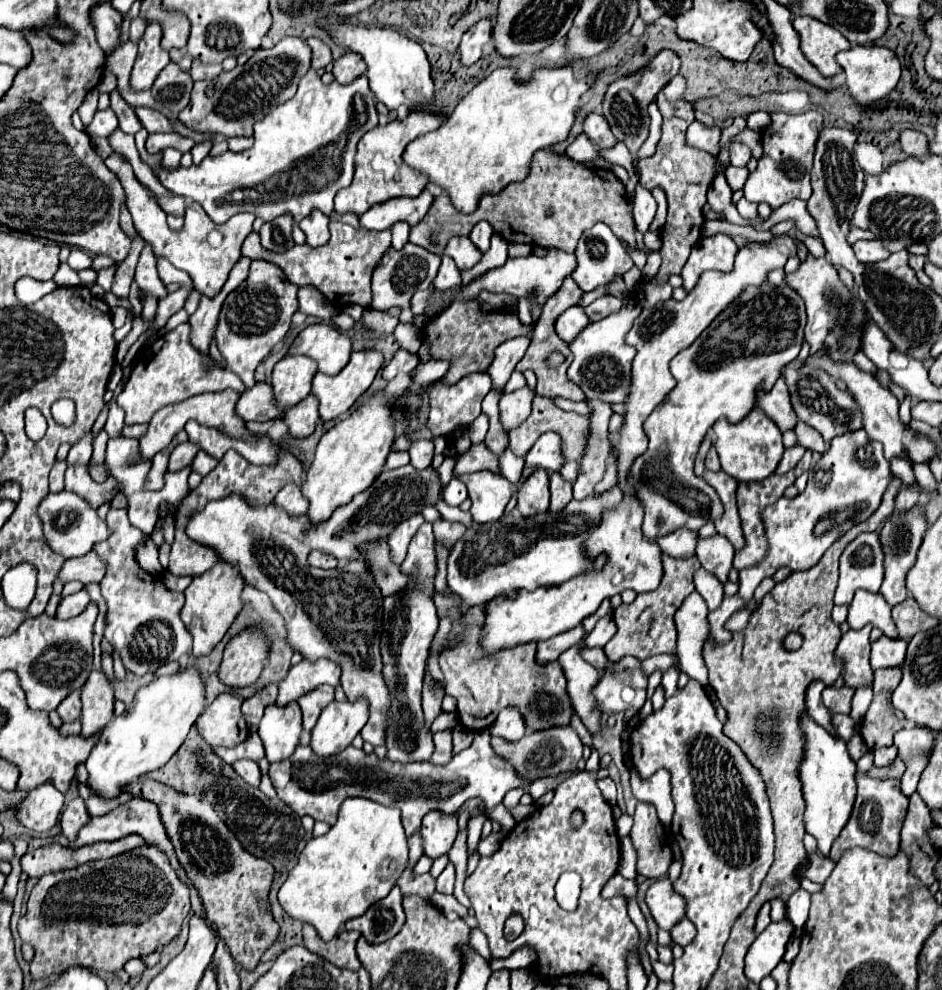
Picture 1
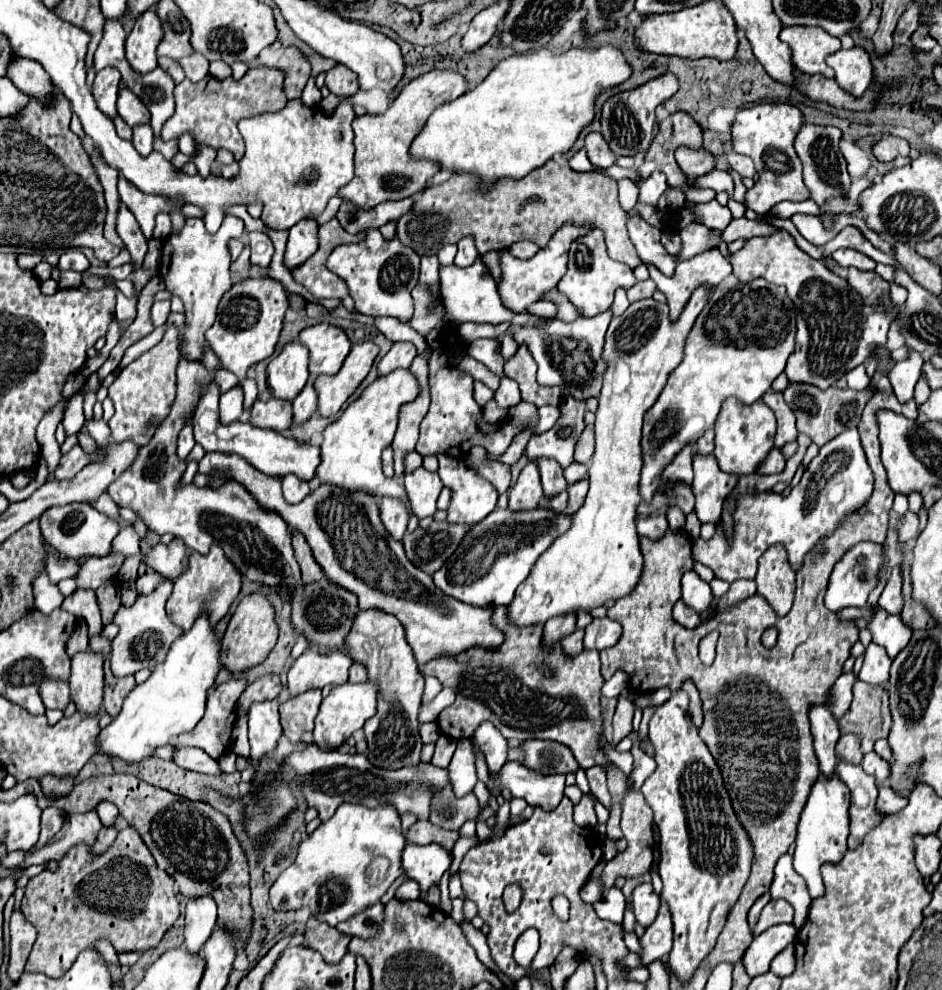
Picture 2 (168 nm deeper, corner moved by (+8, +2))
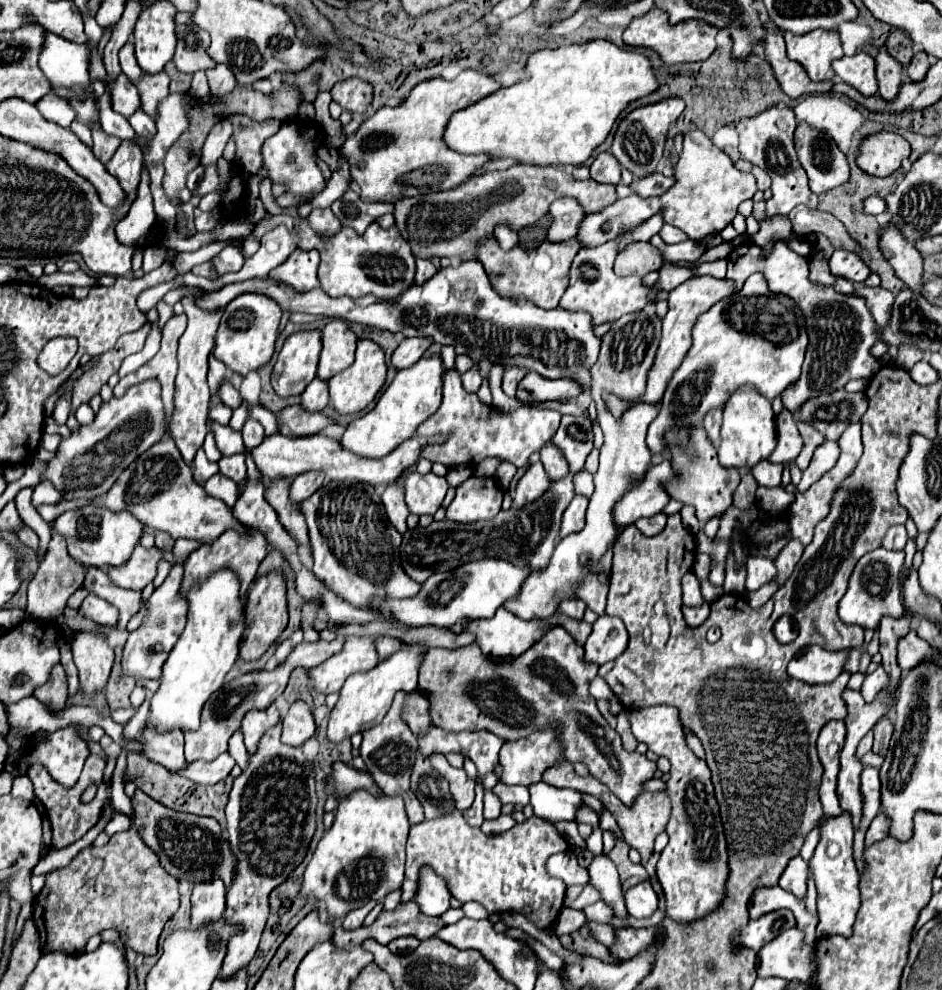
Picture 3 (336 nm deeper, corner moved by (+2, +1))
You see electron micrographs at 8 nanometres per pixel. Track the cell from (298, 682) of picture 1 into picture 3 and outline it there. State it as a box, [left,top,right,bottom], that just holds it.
[308,637,378,693]

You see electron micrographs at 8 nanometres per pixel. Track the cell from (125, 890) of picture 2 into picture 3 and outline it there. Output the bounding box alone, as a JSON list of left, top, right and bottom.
[32,829,180,955]

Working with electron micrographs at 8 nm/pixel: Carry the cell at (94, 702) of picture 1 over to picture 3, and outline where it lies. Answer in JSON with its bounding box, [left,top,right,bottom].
[72,631,114,697]

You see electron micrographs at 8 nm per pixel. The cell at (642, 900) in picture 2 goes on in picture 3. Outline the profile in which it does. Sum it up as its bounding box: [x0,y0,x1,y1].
[624,881,658,919]

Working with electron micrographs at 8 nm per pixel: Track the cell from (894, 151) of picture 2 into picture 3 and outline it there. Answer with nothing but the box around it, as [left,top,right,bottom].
[856,131,910,177]

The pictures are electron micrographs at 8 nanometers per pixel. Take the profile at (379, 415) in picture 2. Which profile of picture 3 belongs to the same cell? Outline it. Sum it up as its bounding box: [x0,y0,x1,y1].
[340,357,442,457]

